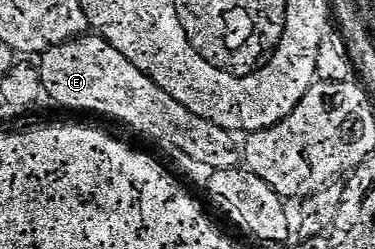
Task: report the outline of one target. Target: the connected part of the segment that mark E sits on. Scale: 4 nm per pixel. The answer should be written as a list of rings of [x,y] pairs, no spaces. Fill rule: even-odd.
[[[86,34],[77,37],[76,40],[68,40],[54,48],[49,48],[40,53],[39,69],[42,76],[44,95],[61,108],[74,108],[77,112],[98,112],[101,116],[110,116],[113,120],[122,120],[129,128],[150,136],[157,144],[165,148],[174,148],[182,152],[189,160],[202,164],[205,170],[216,170],[219,168],[235,168],[239,164],[239,144],[235,141],[234,133],[228,132],[225,128],[215,126],[215,122],[207,122],[207,118],[199,118],[187,110],[171,94],[164,92],[160,86],[153,81],[143,70],[139,70],[119,50],[115,50],[107,43],[102,36]]]

